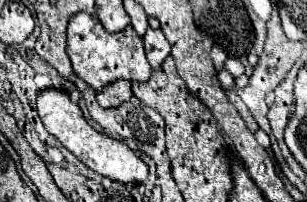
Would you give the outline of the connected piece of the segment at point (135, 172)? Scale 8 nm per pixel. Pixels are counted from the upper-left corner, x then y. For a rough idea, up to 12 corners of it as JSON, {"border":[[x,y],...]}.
{"border":[[45,89],[45,129],[91,171],[143,183],[147,165],[95,131],[65,91]]}

